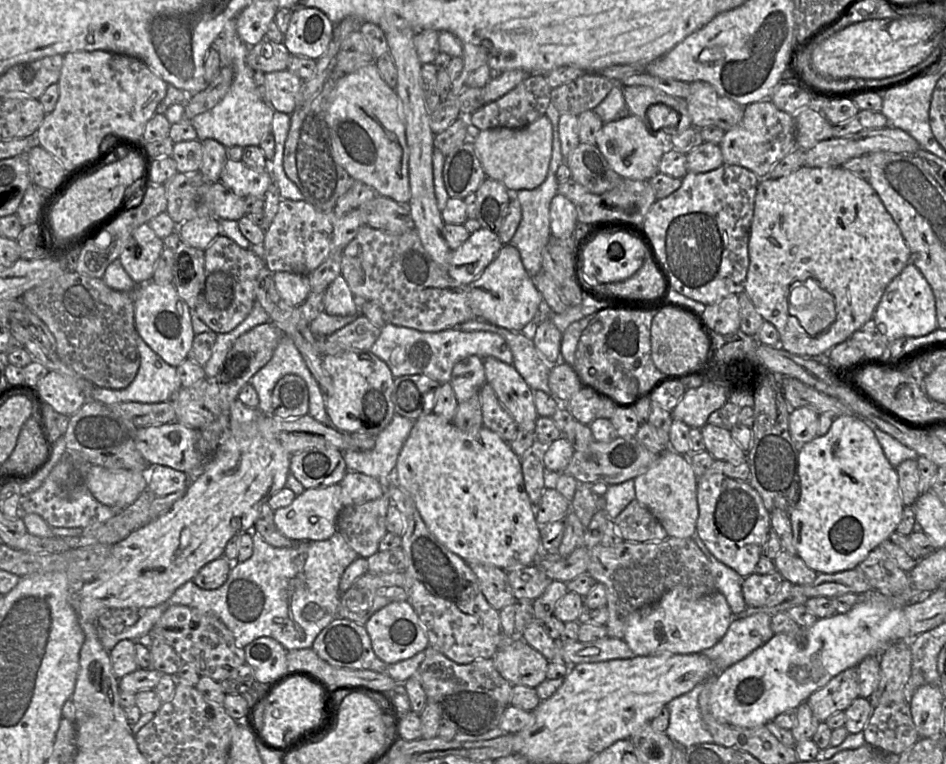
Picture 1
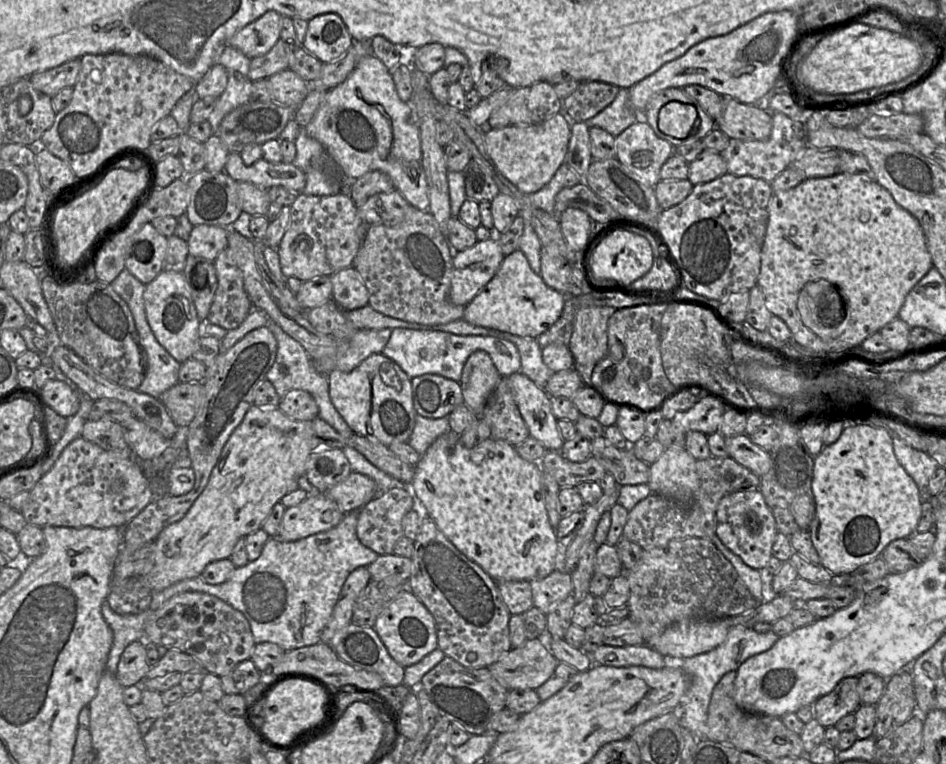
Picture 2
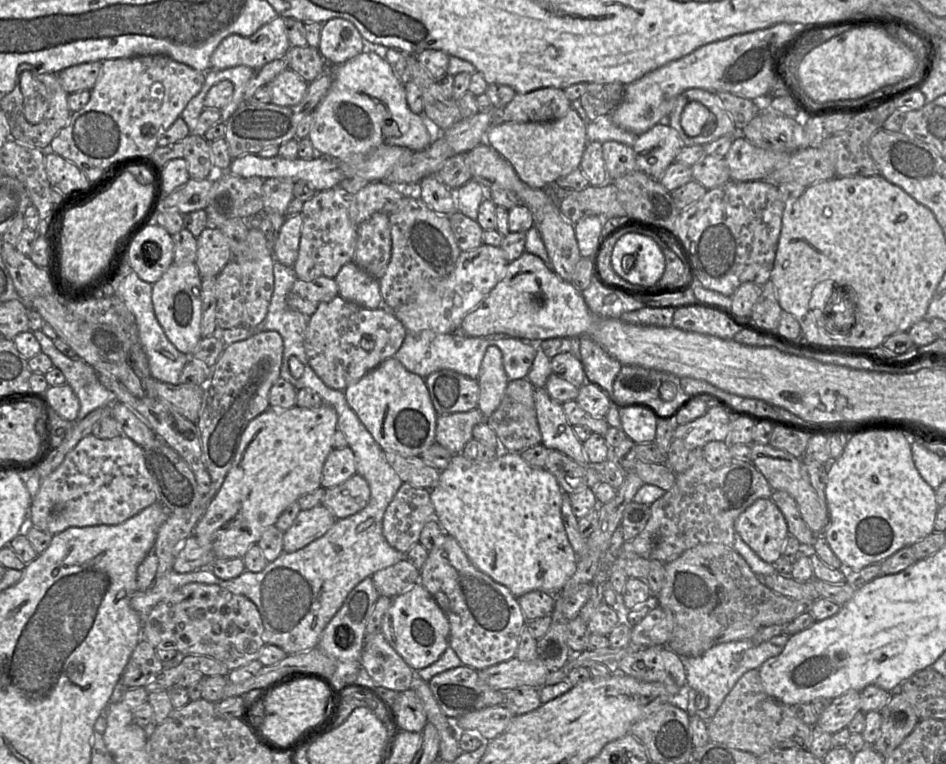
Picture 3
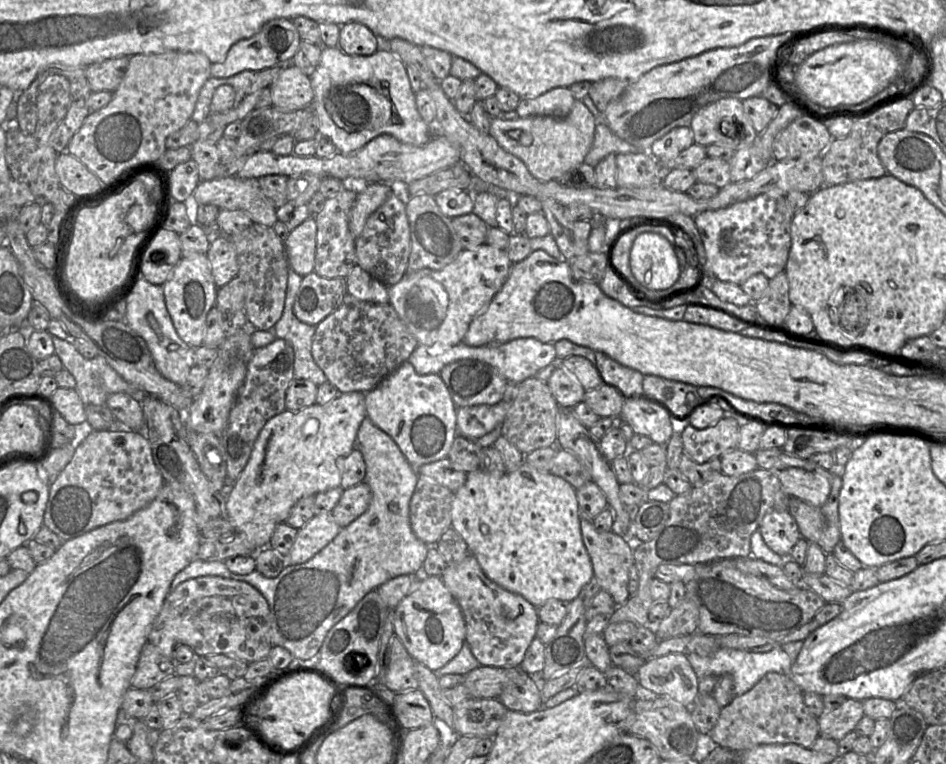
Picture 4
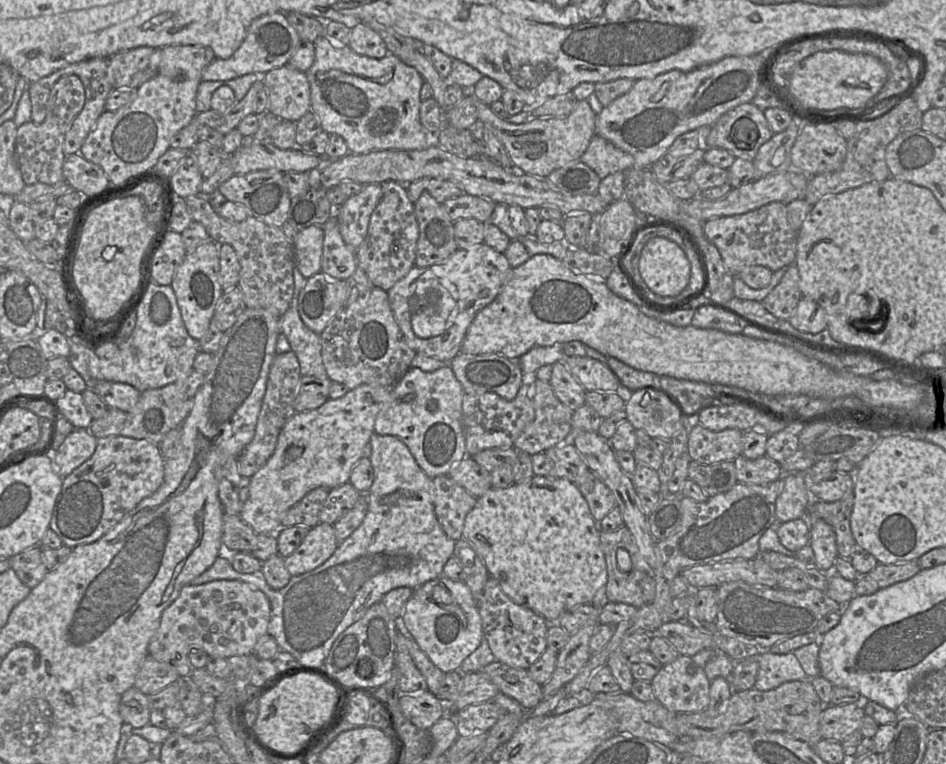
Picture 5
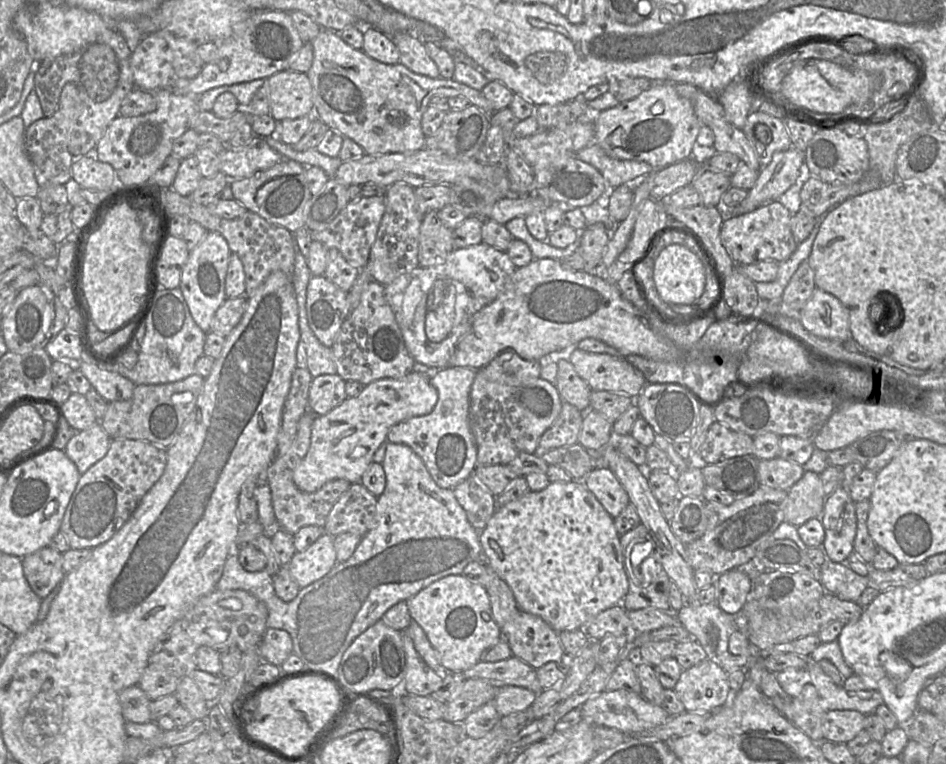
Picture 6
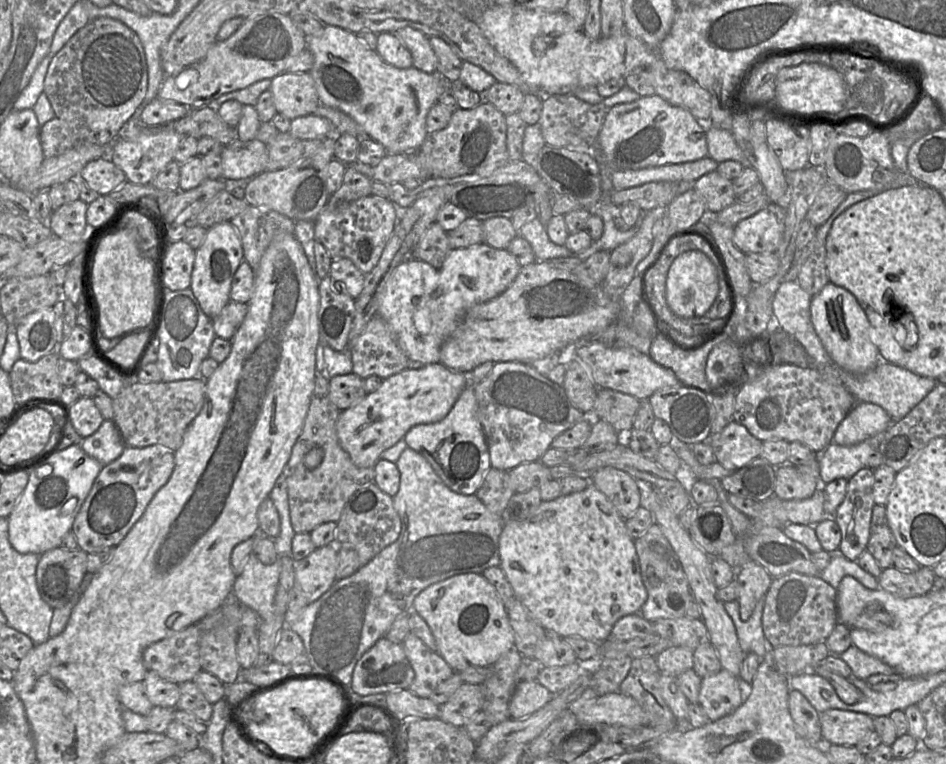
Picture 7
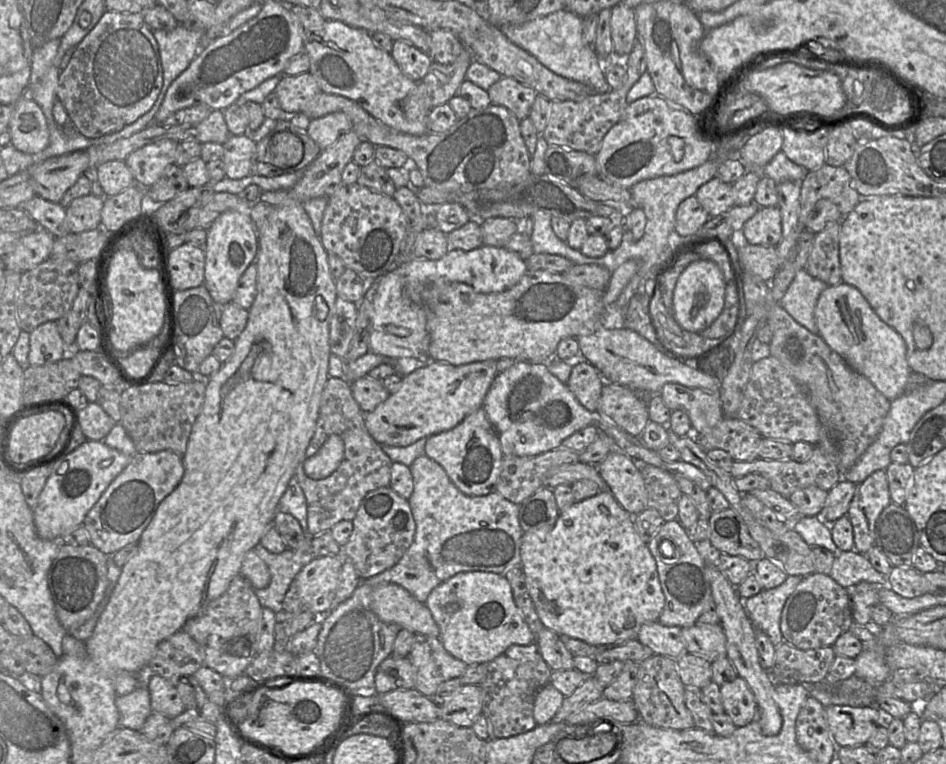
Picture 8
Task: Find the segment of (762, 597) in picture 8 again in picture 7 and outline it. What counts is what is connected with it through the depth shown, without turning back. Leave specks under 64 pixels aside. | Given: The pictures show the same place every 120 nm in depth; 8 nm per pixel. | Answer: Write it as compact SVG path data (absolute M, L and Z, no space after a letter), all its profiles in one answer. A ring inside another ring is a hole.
M764 599L757 602L747 620L740 618L739 603L736 600L724 602L724 608L735 625L741 648L745 653L755 653L763 658L768 651L773 649L766 639L762 627Z

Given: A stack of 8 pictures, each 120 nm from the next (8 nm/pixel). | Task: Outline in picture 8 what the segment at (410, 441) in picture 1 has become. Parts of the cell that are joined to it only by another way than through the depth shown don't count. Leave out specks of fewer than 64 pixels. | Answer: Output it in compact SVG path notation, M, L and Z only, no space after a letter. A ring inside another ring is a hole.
M600 490L593 497L575 502L567 510L560 512L552 528L541 528L524 532L521 538L520 567L526 578L529 594L533 600L537 614L544 627L560 635L582 640L591 645L611 644L616 641L637 639L641 626L647 622L657 622L665 605L665 596L661 588L656 561L646 543L639 537L633 523L634 516L625 511L608 490Z

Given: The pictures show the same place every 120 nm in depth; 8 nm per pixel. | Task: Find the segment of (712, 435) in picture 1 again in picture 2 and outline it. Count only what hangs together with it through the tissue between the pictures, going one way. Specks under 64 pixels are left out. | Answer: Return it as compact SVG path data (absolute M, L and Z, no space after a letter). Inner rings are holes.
M746 434L725 437L725 447L728 457L760 477L772 466L770 453L754 444Z

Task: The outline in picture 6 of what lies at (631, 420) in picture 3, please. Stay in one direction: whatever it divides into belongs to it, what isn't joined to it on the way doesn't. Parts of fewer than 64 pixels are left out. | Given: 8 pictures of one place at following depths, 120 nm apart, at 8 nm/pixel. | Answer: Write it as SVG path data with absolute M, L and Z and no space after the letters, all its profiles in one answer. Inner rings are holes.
M646 384L634 404L656 435L673 442L690 441L701 419L701 402L687 388L678 384Z

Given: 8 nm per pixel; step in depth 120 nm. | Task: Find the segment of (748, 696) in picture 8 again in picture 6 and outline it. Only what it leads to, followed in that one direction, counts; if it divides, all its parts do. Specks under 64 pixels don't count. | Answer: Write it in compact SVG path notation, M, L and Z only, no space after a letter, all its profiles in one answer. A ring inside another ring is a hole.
M709 659L683 670L673 691L691 713L715 712L732 697L727 673Z

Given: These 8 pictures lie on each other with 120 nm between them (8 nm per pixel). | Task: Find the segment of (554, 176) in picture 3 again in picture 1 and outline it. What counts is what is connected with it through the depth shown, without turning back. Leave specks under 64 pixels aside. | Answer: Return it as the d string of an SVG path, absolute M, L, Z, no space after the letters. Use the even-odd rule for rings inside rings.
M543 116L525 128L480 131L473 146L487 178L500 182L508 190L519 191L533 190L545 181L552 157L552 141L552 123Z

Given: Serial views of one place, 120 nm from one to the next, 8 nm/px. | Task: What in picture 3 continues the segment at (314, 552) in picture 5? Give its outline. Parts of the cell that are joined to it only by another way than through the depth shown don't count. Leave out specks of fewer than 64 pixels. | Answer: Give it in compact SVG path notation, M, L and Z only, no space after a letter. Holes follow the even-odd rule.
M322 503L309 510L301 510L291 527L284 532L283 551L291 553L302 549L314 540L322 537L333 526L336 520Z

